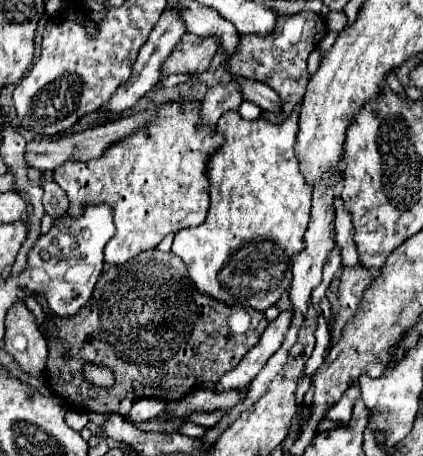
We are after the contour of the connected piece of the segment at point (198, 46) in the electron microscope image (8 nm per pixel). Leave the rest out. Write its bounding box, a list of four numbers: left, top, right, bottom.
[162,33,218,77]

